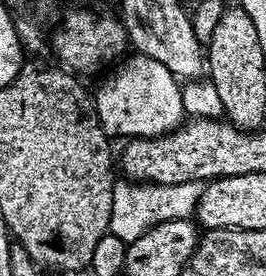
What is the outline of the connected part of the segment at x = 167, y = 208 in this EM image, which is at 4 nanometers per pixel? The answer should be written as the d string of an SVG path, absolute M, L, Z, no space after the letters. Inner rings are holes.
M133 180L115 181L109 233L115 234L121 242L129 244L147 234L156 224L164 224L168 220L177 218L190 218L197 209L203 189L201 181L178 184L135 182Z

